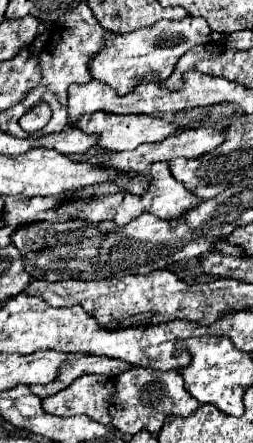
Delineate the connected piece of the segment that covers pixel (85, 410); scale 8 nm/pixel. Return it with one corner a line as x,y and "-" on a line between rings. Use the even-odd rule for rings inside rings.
85,374
61,390
59,394
43,398
43,410
55,416
75,416
85,414
99,424
109,426
109,404
113,396
113,380
103,378
103,374

